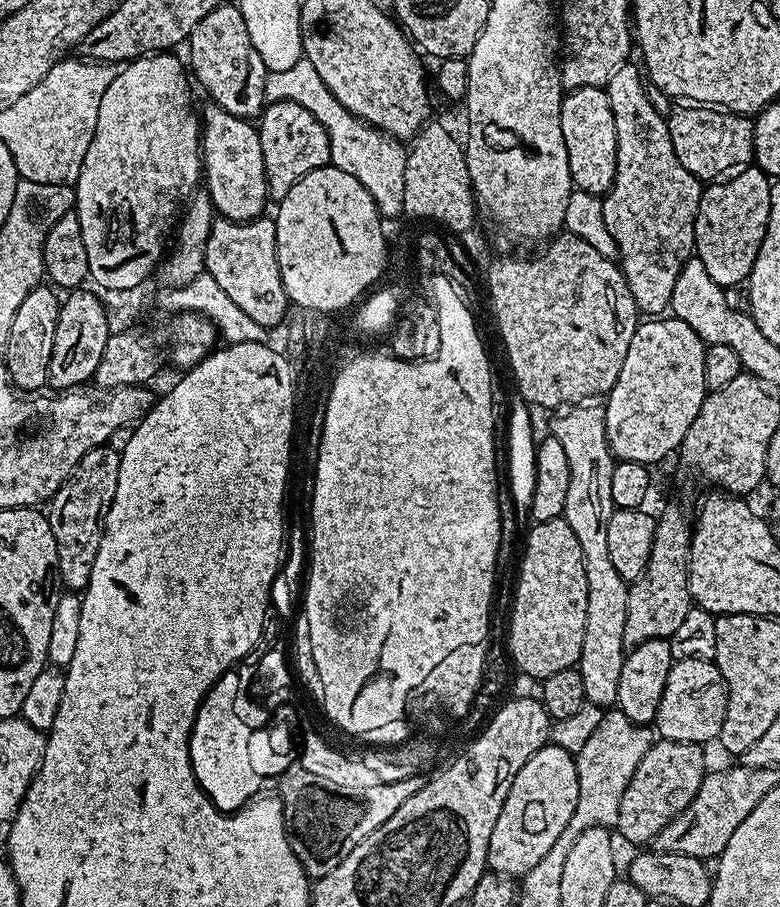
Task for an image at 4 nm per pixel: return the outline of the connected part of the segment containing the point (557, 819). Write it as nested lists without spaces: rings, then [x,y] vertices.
[[[551,742],[539,748],[522,766],[522,770],[514,778],[510,786],[510,794],[506,794],[506,802],[502,806],[502,814],[498,814],[498,822],[494,822],[494,834],[490,834],[488,847],[488,868],[509,878],[522,878],[554,846],[558,834],[566,830],[566,822],[570,822],[570,814],[574,814],[574,806],[578,806],[578,774],[573,753],[570,753]]]

